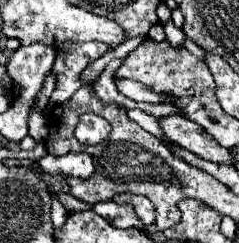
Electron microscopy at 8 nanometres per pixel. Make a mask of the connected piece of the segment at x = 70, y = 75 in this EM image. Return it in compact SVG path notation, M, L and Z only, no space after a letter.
M84 43L82 47L70 47L66 55L56 55L52 73L56 75L56 87L50 95L48 105L66 103L82 85L80 85L80 73L86 69L86 65L100 55L108 51L102 43Z

